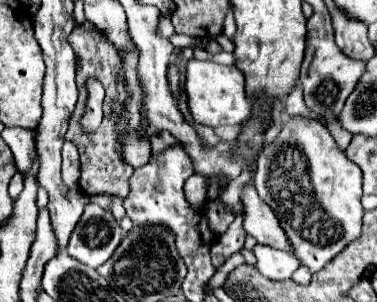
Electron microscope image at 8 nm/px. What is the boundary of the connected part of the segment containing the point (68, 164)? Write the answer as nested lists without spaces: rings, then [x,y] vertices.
[[[66,142],[62,148],[62,180],[68,188],[78,188],[78,178],[80,178],[78,148],[72,142]]]

